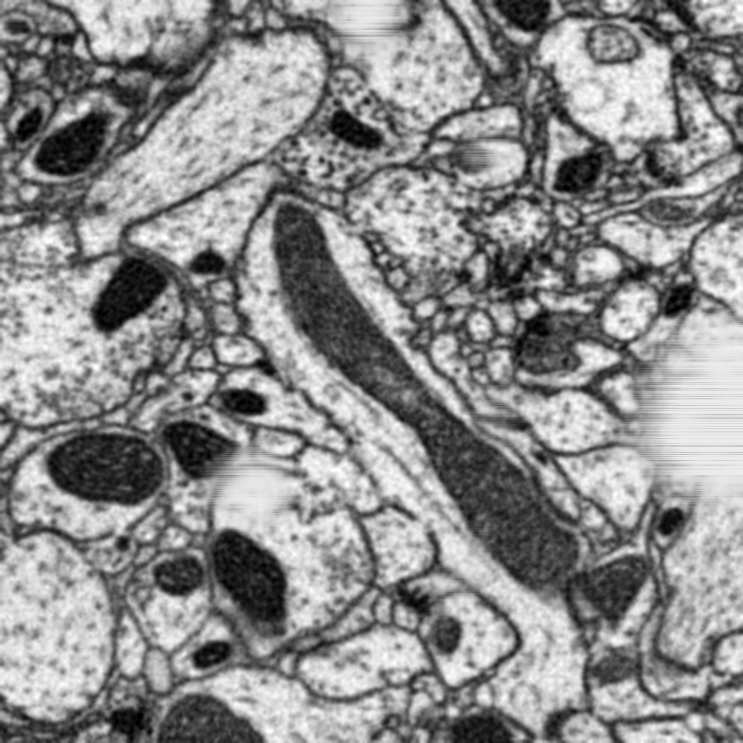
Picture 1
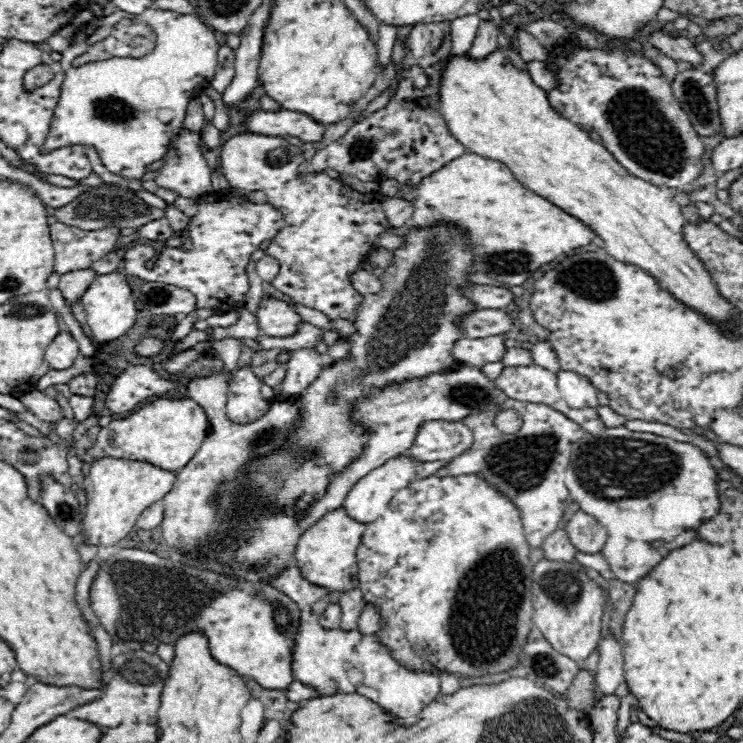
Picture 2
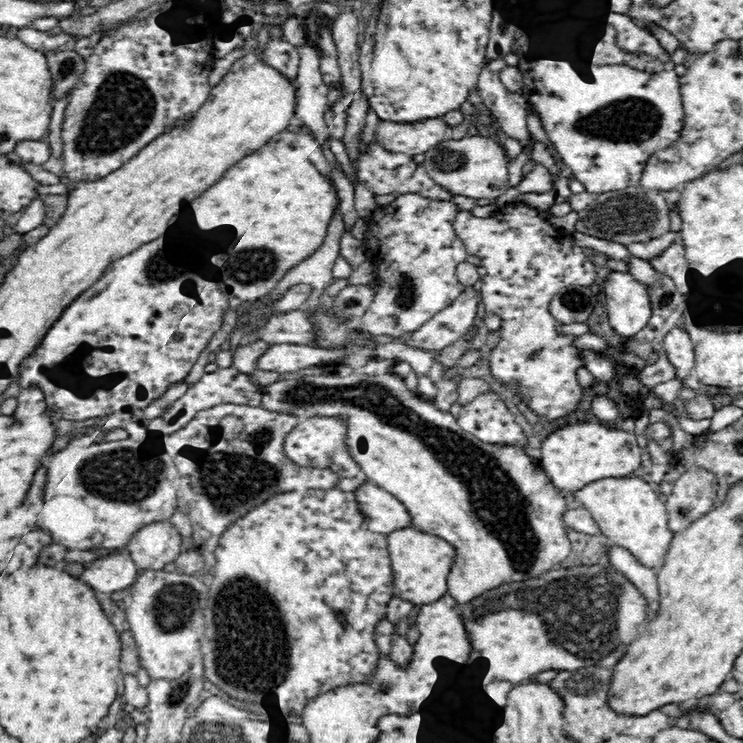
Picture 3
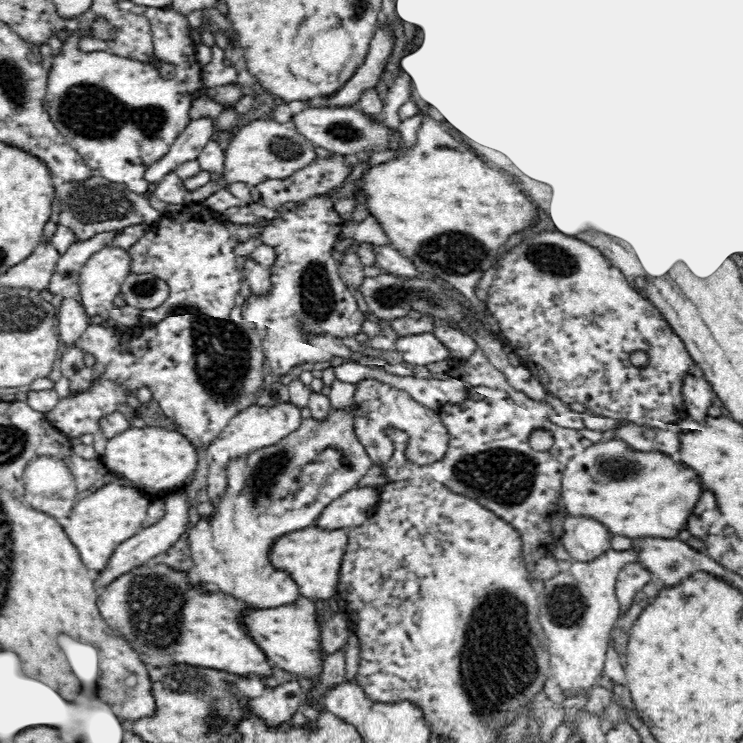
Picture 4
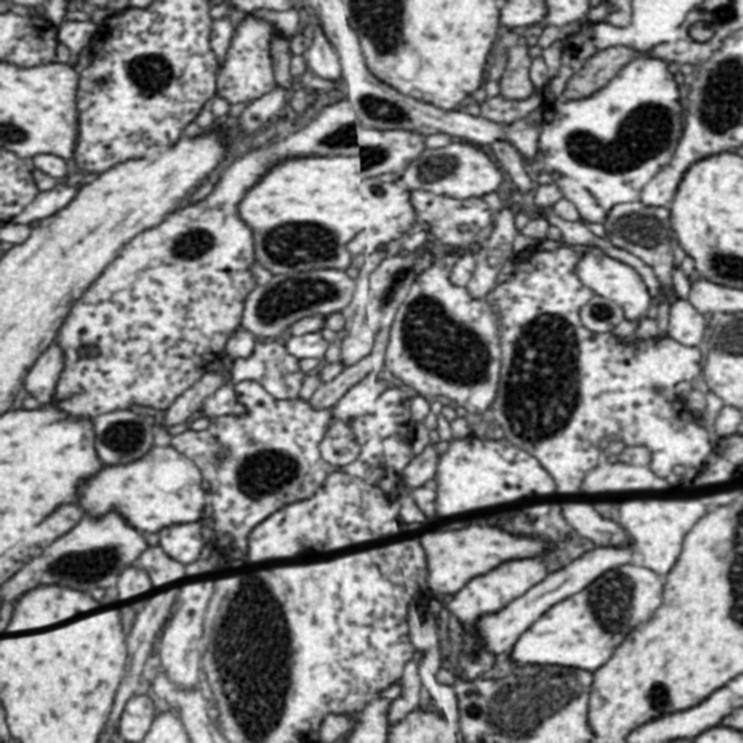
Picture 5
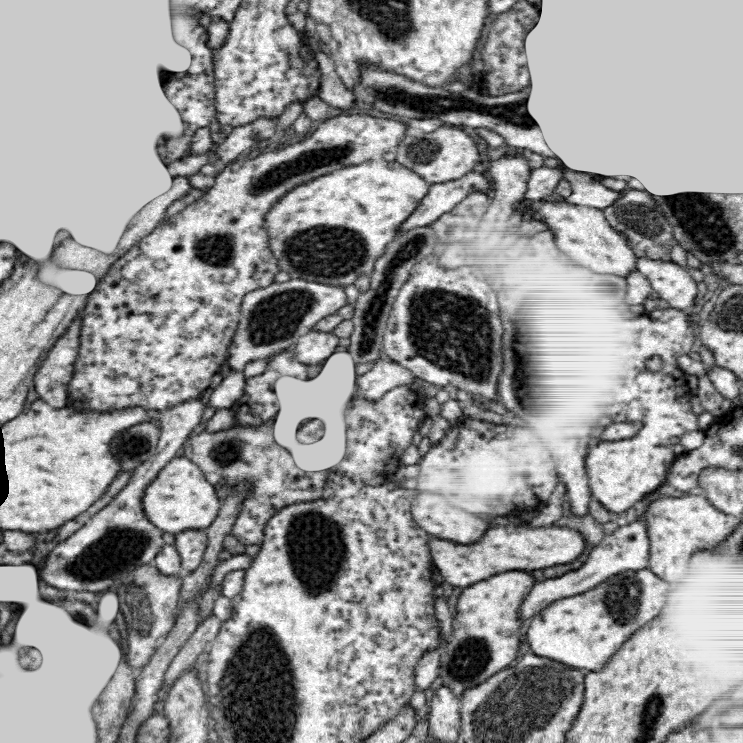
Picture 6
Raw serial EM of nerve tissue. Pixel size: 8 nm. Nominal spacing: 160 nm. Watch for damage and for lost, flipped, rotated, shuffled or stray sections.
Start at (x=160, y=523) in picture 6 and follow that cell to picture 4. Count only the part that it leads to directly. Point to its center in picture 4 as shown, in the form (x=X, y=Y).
(x=638, y=495)

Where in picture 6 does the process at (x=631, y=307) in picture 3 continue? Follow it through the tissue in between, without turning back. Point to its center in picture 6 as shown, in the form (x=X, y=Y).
(x=581, y=233)

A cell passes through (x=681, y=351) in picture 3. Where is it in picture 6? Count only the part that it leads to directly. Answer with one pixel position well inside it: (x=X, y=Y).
(x=671, y=281)

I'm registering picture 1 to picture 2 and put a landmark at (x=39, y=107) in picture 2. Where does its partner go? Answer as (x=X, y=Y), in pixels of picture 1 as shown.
(x=703, y=107)

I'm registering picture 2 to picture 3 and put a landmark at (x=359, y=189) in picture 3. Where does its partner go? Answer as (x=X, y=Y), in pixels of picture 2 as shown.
(x=377, y=180)

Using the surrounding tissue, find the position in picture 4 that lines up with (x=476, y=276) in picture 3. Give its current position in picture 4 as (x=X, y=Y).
(x=248, y=265)

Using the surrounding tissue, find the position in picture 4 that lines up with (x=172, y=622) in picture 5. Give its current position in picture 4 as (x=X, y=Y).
(x=577, y=650)

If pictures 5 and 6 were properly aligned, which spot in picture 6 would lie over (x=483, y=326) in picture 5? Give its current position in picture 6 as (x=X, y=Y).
(x=479, y=305)

